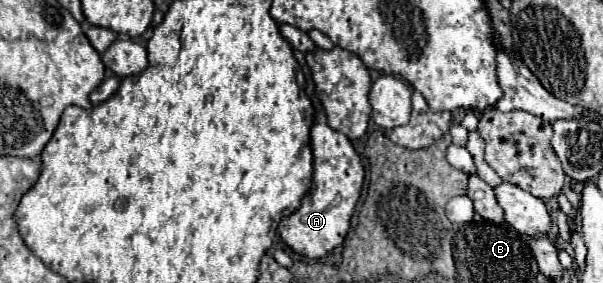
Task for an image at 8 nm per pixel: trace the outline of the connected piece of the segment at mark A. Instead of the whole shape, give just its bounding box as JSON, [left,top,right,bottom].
[279,113,365,259]

